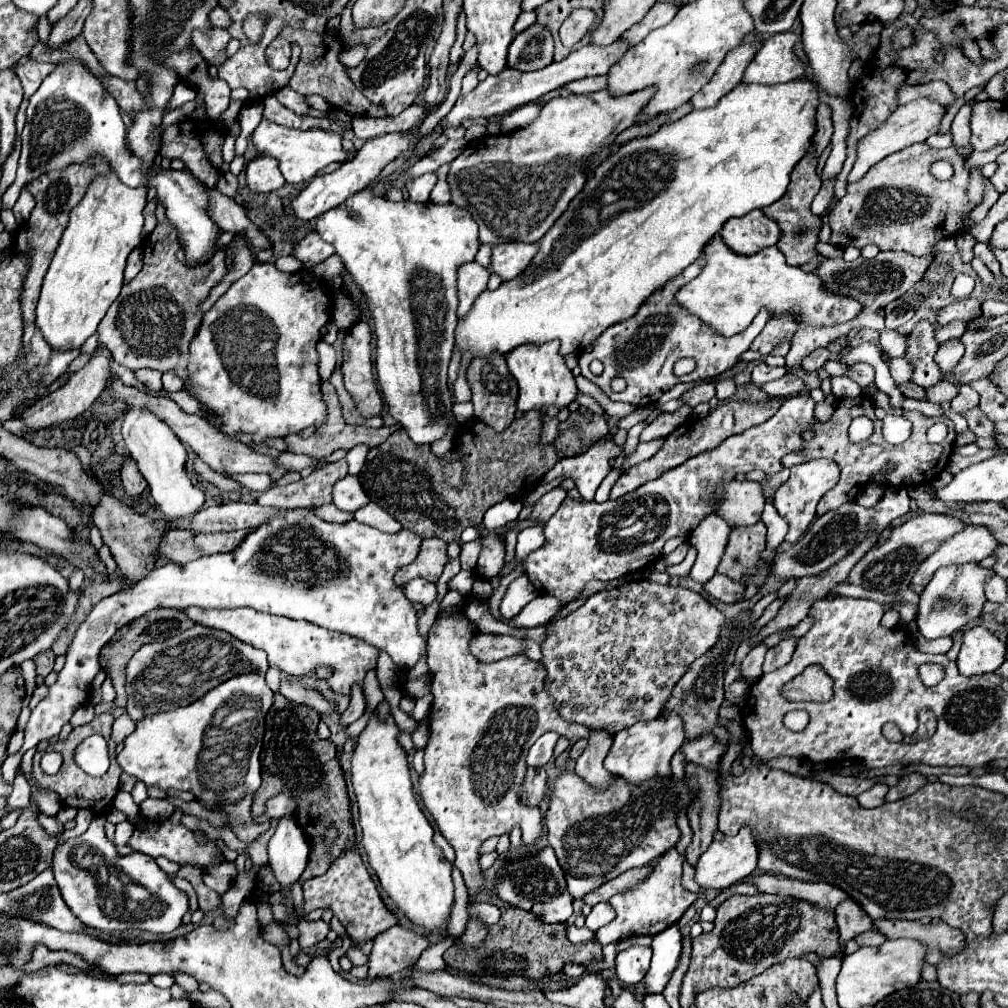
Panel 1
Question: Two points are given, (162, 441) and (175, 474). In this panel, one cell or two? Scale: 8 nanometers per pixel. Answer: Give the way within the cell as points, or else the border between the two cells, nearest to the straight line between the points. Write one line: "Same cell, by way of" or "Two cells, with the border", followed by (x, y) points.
Same cell, by way of (172, 476)

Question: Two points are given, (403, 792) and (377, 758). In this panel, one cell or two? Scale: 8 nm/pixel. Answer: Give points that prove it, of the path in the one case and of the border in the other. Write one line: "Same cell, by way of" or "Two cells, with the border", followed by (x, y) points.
Same cell, by way of (389, 775)

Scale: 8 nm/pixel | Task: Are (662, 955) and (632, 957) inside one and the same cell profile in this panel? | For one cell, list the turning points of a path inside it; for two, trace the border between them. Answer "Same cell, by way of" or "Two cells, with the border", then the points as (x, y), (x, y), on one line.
Two cells, with the border (642, 984), (644, 981), (644, 977), (647, 975), (648, 969), (650, 968), (650, 963), (652, 960), (651, 947)

